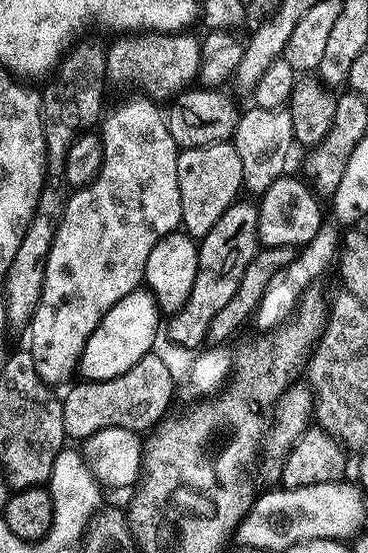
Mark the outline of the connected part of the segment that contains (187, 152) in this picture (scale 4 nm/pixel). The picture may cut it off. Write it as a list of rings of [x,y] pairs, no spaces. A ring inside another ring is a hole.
[[[231,142],[202,145],[201,147],[185,147],[176,156],[178,165],[178,189],[182,197],[182,217],[180,218],[183,230],[199,241],[204,235],[214,229],[214,225],[226,209],[230,209],[237,202],[239,191],[244,187],[242,160]]]

